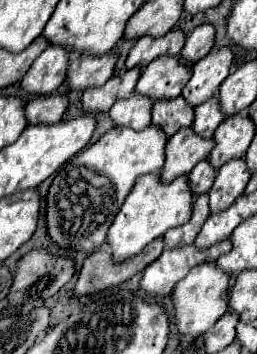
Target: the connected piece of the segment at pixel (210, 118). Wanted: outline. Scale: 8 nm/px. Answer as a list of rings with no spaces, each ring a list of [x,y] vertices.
[[[213,97],[213,99],[205,101],[203,105],[195,107],[195,119],[193,119],[191,129],[195,129],[195,133],[201,135],[203,139],[211,139],[223,119],[225,117],[219,111],[219,101],[217,101],[217,97]]]

